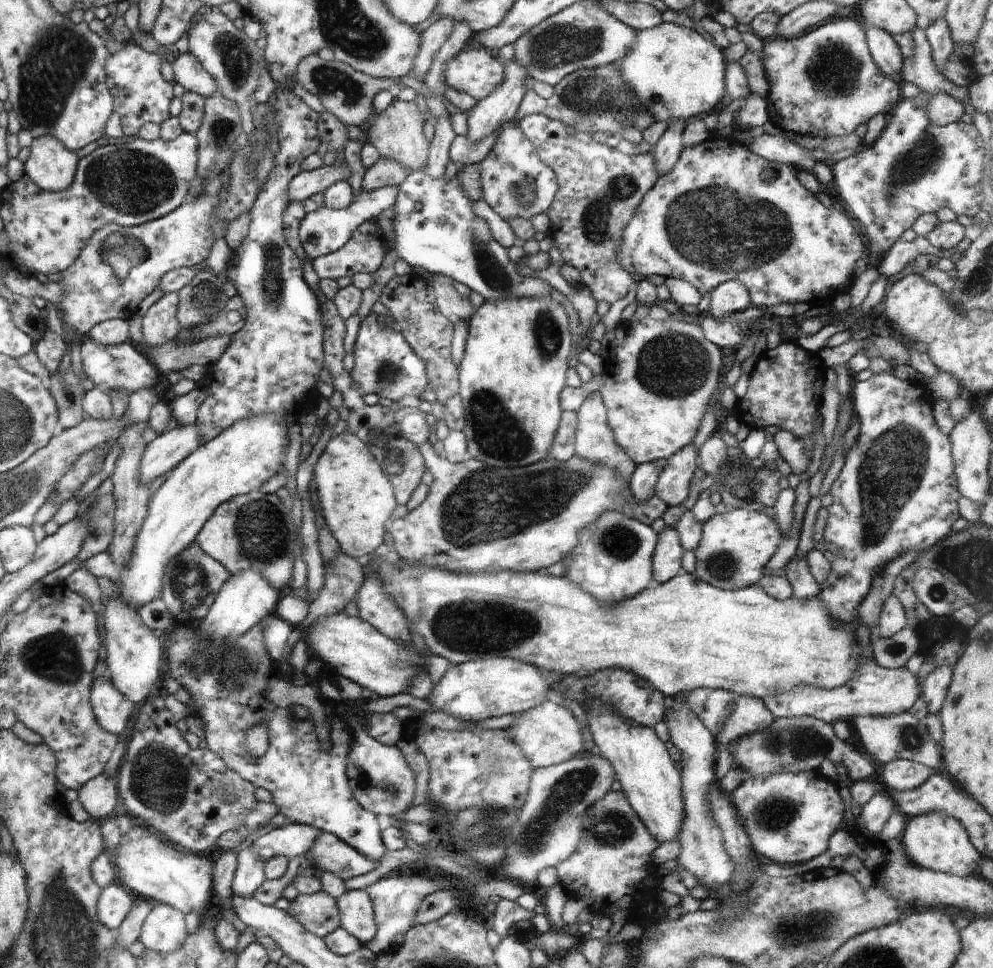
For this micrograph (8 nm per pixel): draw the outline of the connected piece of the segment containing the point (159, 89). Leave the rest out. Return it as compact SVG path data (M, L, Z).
M131 42L106 58L106 84L114 98L114 112L120 116L126 135L137 136L145 124L162 124L171 116L168 108L174 97L173 84L164 80L160 71L166 60L170 60L168 52L150 53Z

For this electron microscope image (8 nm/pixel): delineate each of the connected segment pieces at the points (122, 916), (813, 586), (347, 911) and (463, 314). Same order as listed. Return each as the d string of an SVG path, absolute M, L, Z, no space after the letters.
M119 881L106 886L100 896L98 916L106 928L117 930L136 905L137 897Z
M794 556L786 566L784 566L786 572L785 577L788 578L792 590L793 597L796 600L812 600L814 596L820 592L820 586L814 577L812 576L806 557Z
M348 889L337 900L341 927L363 946L373 946L377 931L374 907L366 889Z
M431 275L426 279L432 286L432 292L436 296L436 304L442 314L455 327L462 320L466 322L466 327L470 324L470 318L475 315L475 310L470 302L470 297L462 296L454 289L454 282L449 276Z

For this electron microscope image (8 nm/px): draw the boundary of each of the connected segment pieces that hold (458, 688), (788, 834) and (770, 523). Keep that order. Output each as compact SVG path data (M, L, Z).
M504 657L449 666L428 696L432 710L451 714L462 722L476 723L492 716L519 714L551 699L551 682L540 668Z
M820 769L796 774L749 776L738 788L735 788L730 801L738 812L744 832L748 834L753 852L766 856L775 862L777 867L795 865L800 867L804 862L820 856L828 850L830 836L843 828L844 800L840 796L836 781L826 778Z
M729 508L729 511L715 513L704 522L700 544L695 550L695 575L719 589L731 590L756 585L763 575L763 569L776 554L782 542L777 522L766 513Z

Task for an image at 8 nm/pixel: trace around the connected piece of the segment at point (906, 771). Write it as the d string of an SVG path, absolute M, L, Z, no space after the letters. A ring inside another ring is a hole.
M896 758L884 764L880 781L884 787L902 792L918 788L935 772L936 770L914 760Z

